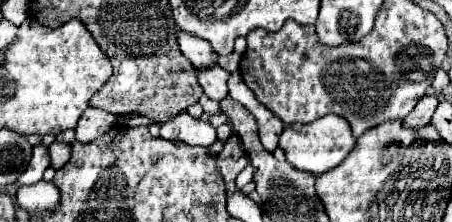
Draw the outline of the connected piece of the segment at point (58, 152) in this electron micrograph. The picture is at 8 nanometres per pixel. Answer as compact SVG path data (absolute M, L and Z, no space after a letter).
M53 142L49 146L49 160L51 160L51 166L57 170L61 168L71 156L71 146L69 144L63 144L63 142Z

